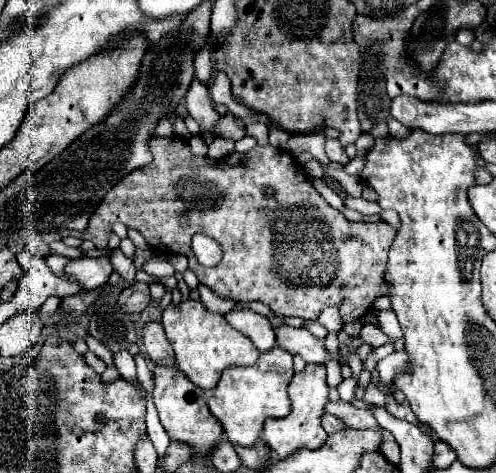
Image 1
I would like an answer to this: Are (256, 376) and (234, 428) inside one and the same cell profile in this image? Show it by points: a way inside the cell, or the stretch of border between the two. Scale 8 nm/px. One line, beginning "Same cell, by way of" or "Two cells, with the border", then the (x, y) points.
Same cell, by way of (231, 425)

